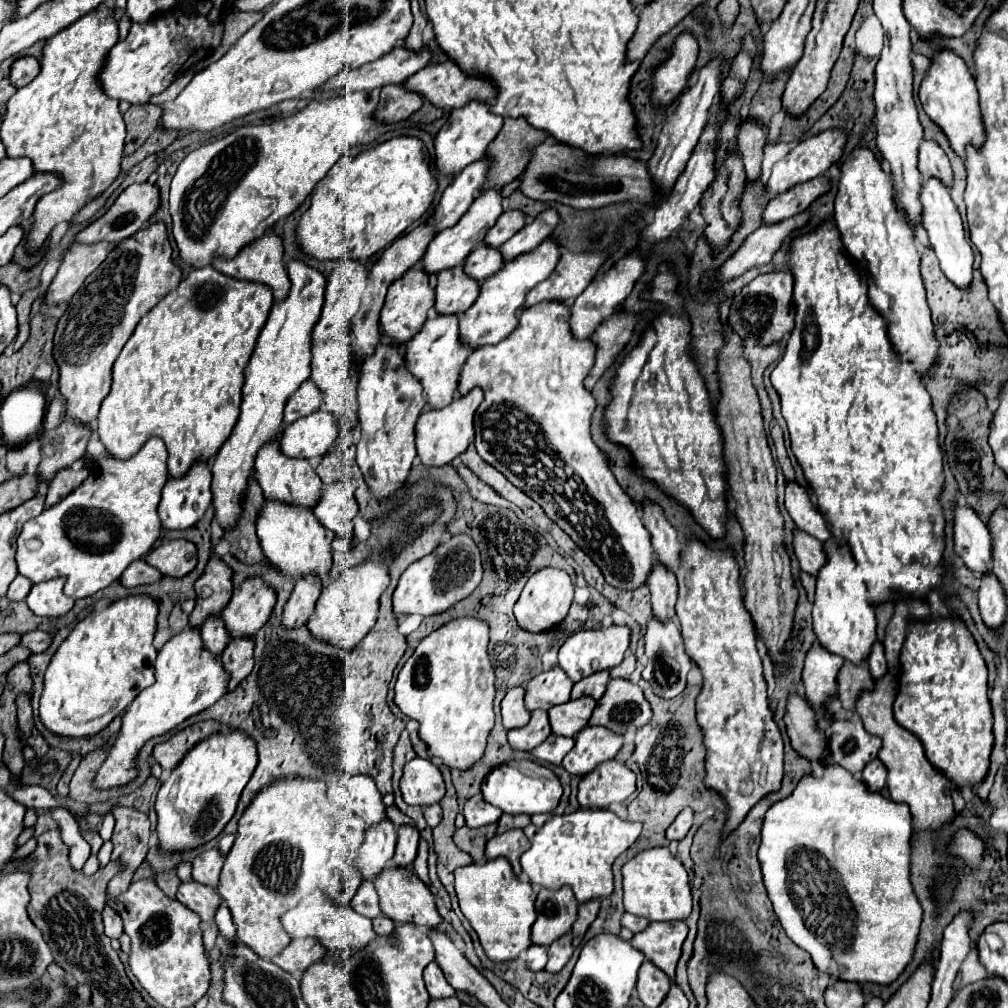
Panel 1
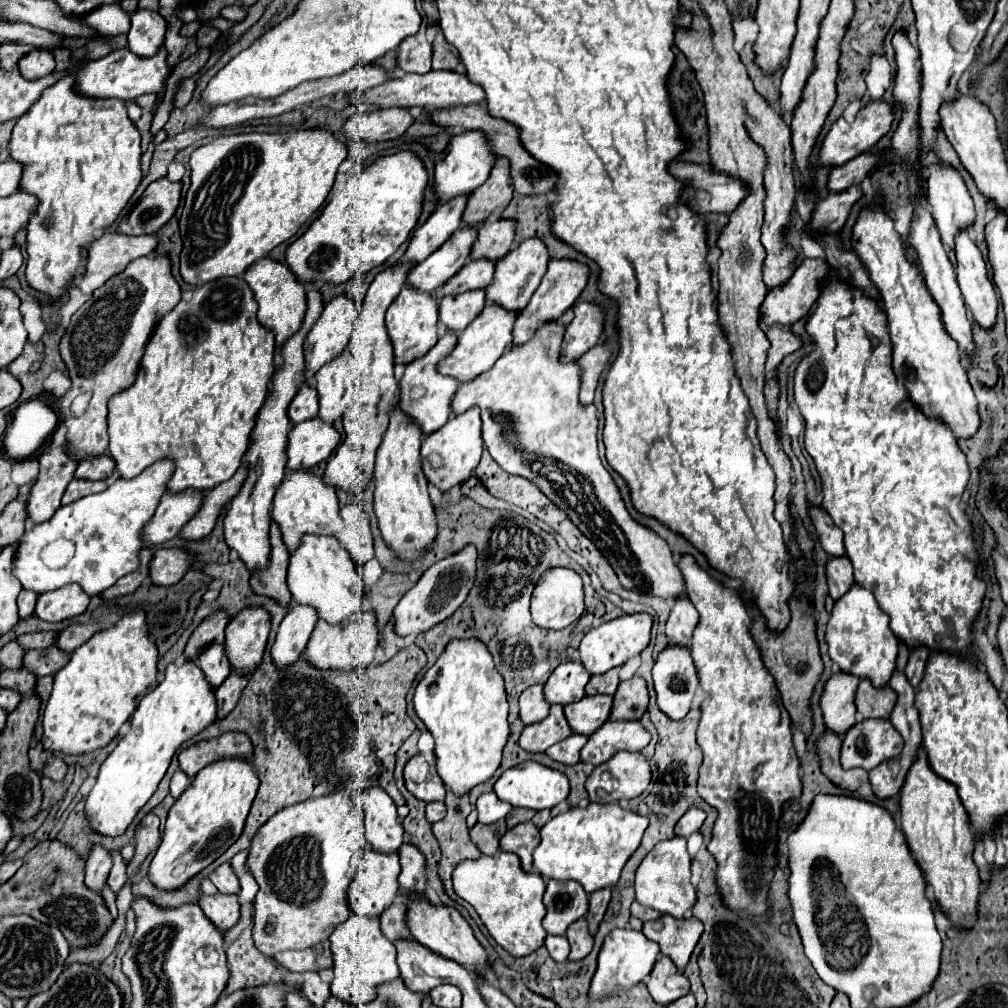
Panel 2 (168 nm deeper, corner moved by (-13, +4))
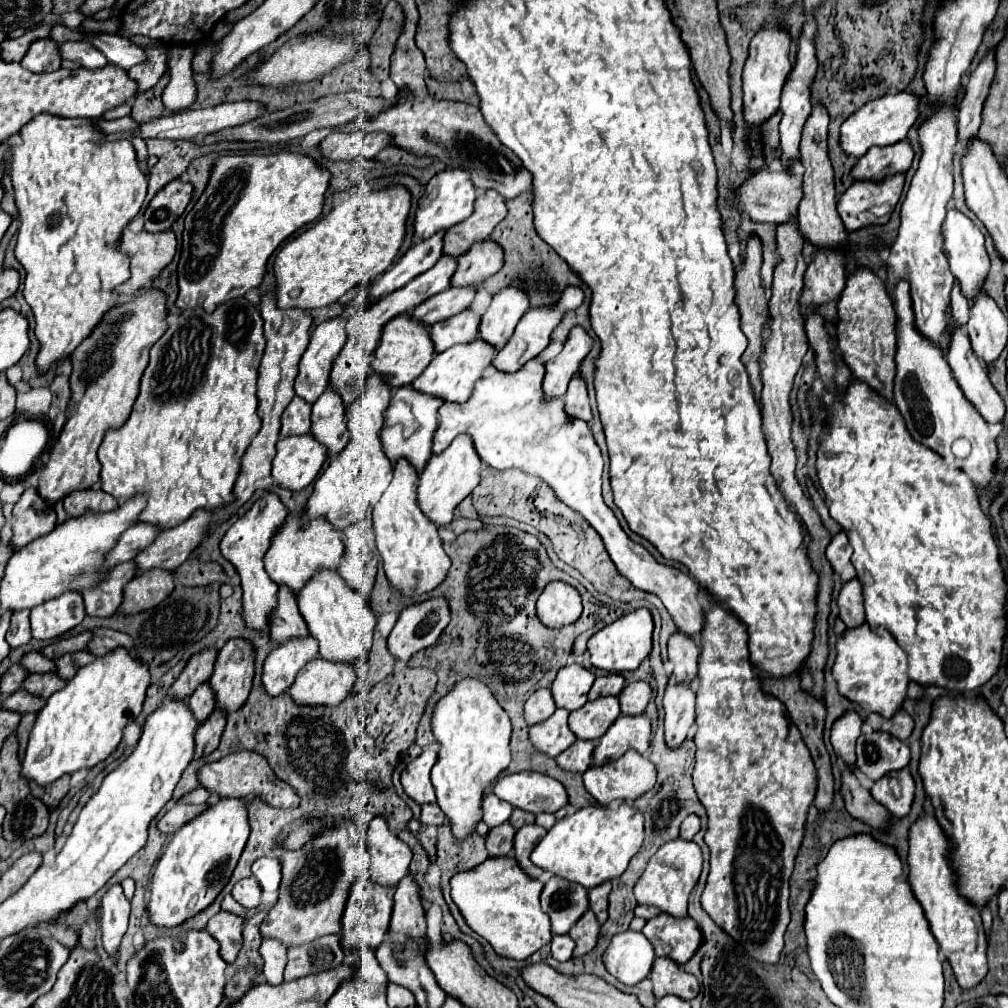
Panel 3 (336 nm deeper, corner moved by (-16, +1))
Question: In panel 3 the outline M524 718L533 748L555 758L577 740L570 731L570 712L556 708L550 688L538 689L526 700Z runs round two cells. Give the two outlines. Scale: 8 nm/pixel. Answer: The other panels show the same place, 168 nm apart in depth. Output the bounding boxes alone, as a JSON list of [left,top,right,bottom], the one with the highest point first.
[[523,688,556,726],[529,708,577,758]]

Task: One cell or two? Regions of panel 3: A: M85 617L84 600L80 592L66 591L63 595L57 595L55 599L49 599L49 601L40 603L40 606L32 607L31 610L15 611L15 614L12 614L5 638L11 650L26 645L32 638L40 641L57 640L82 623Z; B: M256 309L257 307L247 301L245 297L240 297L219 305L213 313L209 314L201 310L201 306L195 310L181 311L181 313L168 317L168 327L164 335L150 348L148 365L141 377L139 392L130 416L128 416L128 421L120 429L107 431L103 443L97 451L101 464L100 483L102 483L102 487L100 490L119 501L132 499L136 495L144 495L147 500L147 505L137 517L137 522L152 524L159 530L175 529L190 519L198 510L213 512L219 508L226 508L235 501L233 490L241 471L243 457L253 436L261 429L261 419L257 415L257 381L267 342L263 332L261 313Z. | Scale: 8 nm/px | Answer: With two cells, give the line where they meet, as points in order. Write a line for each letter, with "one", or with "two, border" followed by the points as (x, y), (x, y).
A: two, border (30, 610), (28, 618), (30, 633), (33, 637)
B: one

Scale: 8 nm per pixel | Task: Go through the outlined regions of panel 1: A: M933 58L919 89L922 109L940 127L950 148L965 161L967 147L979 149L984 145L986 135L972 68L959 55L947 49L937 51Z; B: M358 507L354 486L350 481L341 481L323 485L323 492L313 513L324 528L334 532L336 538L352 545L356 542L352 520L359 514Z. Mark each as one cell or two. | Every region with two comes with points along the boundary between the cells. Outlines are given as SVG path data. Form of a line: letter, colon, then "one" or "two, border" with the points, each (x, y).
A: one
B: one

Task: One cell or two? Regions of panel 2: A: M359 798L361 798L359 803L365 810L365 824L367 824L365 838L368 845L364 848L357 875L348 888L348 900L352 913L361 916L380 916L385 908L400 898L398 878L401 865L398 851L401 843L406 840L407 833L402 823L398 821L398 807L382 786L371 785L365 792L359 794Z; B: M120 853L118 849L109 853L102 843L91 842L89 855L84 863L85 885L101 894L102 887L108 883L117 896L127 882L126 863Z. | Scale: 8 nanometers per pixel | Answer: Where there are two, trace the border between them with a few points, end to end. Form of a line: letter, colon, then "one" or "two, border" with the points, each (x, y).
A: two, border (368, 845), (370, 844), (375, 849), (383, 852), (397, 851)
B: two, border (110, 853), (111, 868), (108, 871), (106, 882)

